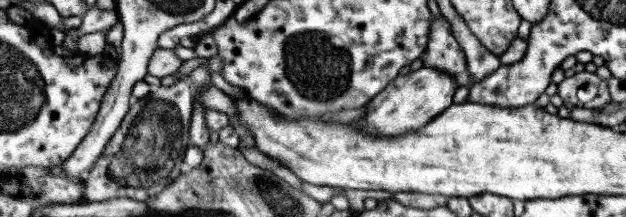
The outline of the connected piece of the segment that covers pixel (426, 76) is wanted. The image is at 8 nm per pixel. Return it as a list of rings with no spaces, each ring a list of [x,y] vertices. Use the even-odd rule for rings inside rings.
[[[422,66],[417,70],[410,70],[405,75],[397,74],[380,93],[364,105],[367,112],[363,118],[357,120],[357,124],[363,126],[361,131],[373,135],[401,135],[415,131],[453,103],[453,92],[457,88],[453,76],[429,67]]]

